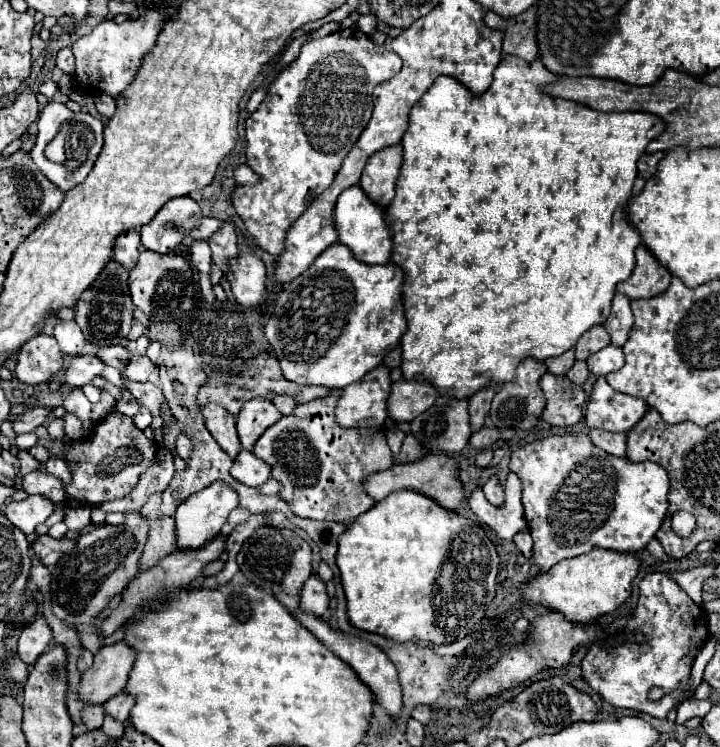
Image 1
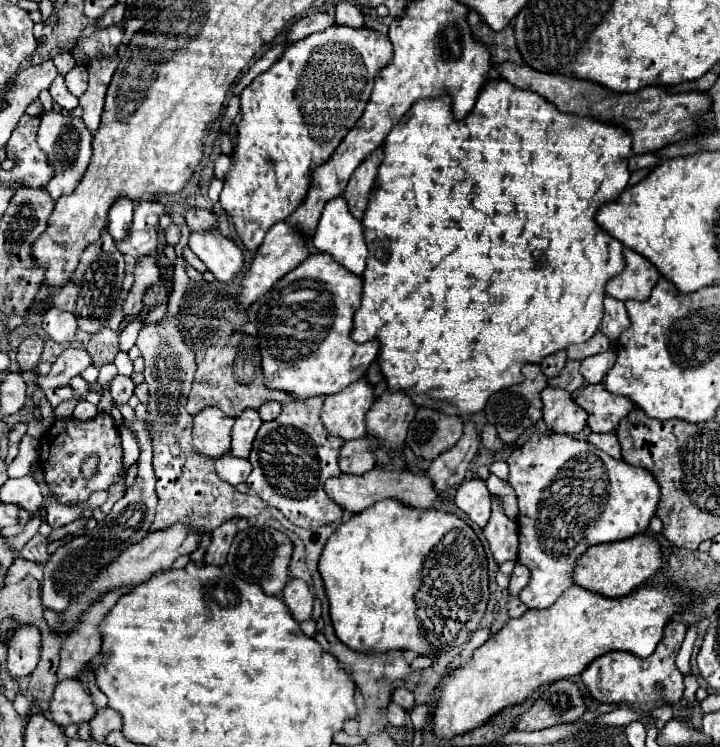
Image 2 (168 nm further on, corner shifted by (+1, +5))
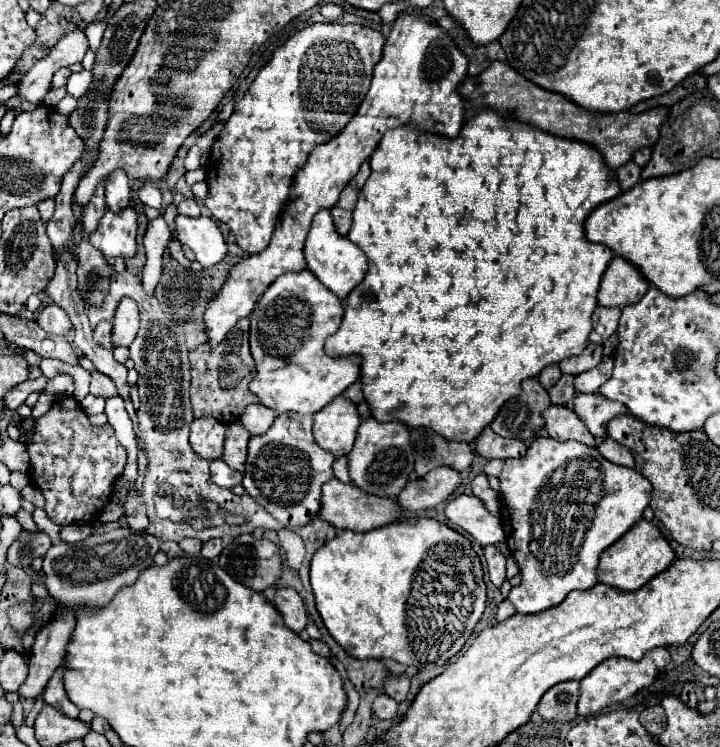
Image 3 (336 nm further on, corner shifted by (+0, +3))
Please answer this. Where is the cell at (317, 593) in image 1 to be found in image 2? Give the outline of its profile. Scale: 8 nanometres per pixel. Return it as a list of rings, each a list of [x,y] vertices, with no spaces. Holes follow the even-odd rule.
[[[289,580],[287,586],[283,588],[281,592],[283,596],[283,602],[287,604],[287,608],[291,610],[291,616],[297,620],[297,622],[303,622],[311,616],[311,610],[313,610],[313,596],[311,596],[311,590],[307,586],[307,582],[303,580]]]

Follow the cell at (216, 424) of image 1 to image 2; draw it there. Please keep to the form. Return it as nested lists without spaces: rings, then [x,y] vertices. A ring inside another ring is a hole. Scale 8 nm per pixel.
[[[205,408],[193,422],[193,448],[209,458],[219,458],[229,452],[233,418],[217,408]]]

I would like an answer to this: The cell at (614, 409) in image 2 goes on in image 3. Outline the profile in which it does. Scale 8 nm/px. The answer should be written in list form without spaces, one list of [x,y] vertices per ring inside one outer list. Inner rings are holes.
[[[600,392],[594,394],[576,394],[574,398],[574,412],[582,418],[586,428],[592,436],[604,438],[606,436],[606,424],[614,418],[626,412],[624,404],[612,402],[606,396],[600,396]]]

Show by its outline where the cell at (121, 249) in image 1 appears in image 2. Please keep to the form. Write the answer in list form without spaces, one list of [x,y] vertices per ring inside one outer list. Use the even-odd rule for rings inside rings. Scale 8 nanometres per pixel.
[[[119,198],[119,202],[115,202],[115,206],[111,206],[109,210],[109,234],[115,240],[123,240],[127,238],[127,228],[131,226],[131,218],[133,218],[133,202],[131,198]]]

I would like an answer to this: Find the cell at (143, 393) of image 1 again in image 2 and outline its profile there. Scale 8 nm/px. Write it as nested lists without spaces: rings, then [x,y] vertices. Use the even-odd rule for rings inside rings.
[[[115,376],[109,384],[109,392],[111,392],[113,402],[127,404],[127,400],[133,396],[133,388],[135,388],[135,384],[129,376]]]

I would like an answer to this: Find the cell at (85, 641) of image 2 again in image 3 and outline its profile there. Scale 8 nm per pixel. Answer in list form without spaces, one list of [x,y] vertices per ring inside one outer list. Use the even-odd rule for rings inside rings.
[[[60,666],[54,676],[50,678],[48,686],[44,688],[44,702],[50,706],[56,706],[58,710],[62,710],[64,714],[68,714],[70,718],[78,718],[78,706],[72,704],[72,700],[68,700],[68,694],[64,692],[64,666]]]

